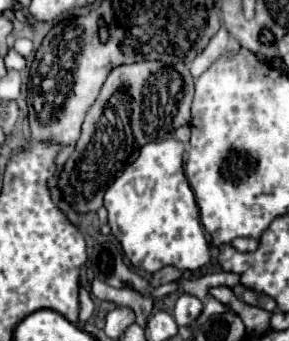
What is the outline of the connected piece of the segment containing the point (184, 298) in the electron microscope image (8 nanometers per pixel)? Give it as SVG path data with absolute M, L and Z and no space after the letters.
M185 293L177 299L175 309L173 309L173 317L175 317L177 325L189 325L199 317L201 309L203 309L203 303L197 297Z

